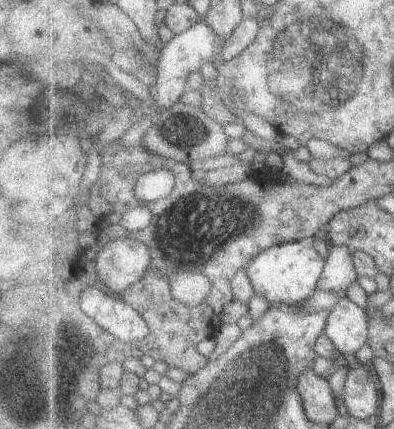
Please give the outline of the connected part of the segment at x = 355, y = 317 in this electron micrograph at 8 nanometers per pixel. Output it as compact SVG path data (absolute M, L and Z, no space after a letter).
M343 296L332 309L325 334L334 341L336 349L342 354L342 361L353 360L354 355L364 348L371 338L370 316L367 309L351 301L348 296Z

